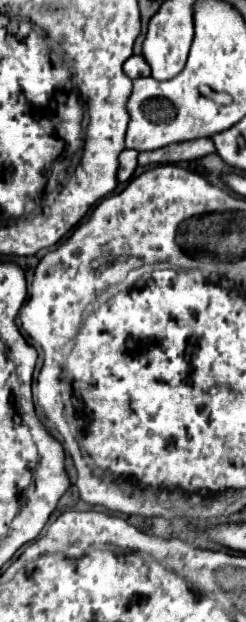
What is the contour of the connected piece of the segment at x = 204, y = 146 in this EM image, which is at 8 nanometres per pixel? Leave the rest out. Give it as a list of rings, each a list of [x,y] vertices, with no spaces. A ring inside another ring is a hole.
[[[196,138],[180,144],[170,144],[168,148],[158,148],[152,152],[140,152],[138,154],[138,164],[148,166],[148,164],[176,164],[176,162],[186,162],[186,160],[196,160],[206,154],[214,152],[214,144],[210,138]]]

